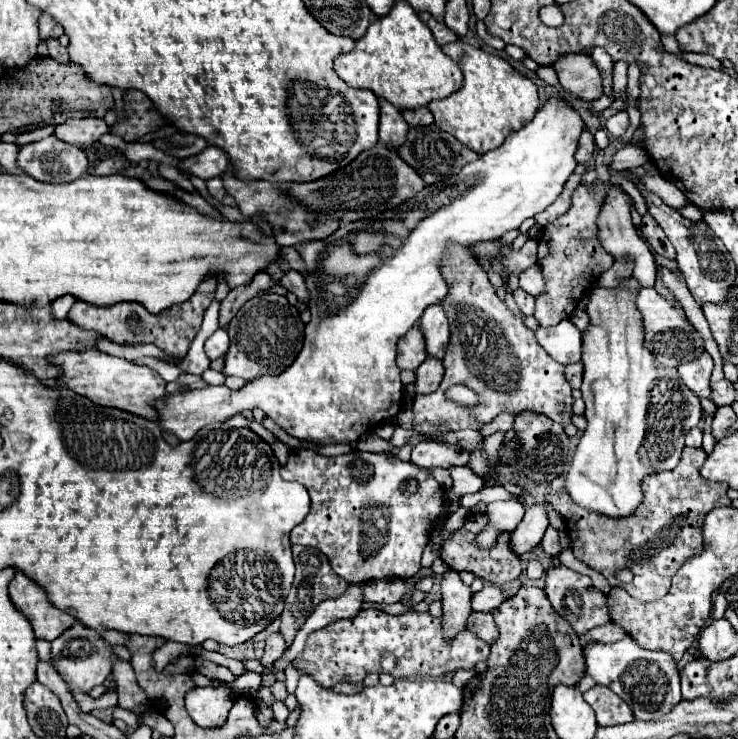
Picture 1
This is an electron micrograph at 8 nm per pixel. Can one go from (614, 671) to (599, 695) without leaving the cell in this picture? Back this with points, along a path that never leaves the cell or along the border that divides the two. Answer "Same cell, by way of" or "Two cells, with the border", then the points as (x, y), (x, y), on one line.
Two cells, with the border (596, 685), (607, 686), (608, 688), (610, 688), (612, 692), (615, 692), (618, 696), (620, 696), (622, 700), (625, 700), (631, 706), (635, 719)

